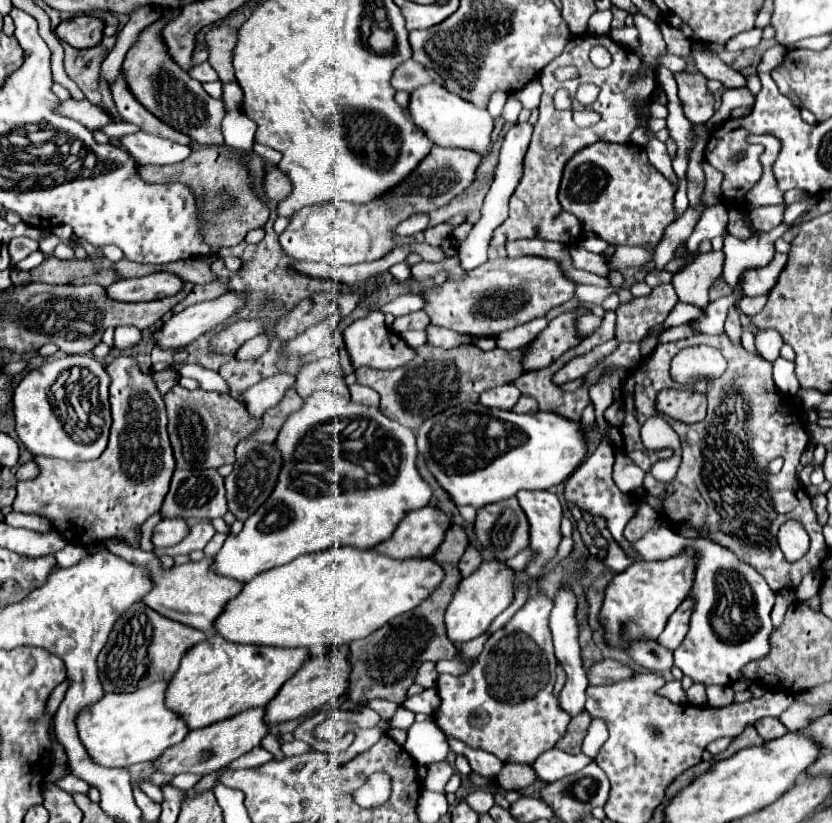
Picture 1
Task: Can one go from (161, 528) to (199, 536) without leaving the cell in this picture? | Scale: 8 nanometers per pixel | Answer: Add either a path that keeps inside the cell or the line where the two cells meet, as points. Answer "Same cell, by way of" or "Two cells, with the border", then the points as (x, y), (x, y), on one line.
Two cells, with the border (155, 548), (173, 547), (174, 545), (180, 543), (180, 541), (182, 541), (183, 538), (186, 538), (188, 536), (188, 533), (190, 532), (190, 523)

